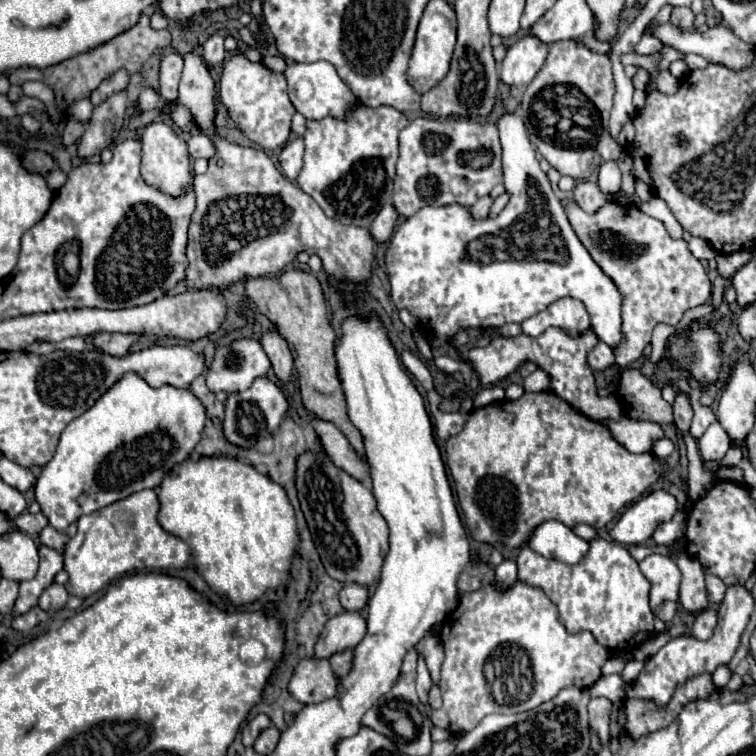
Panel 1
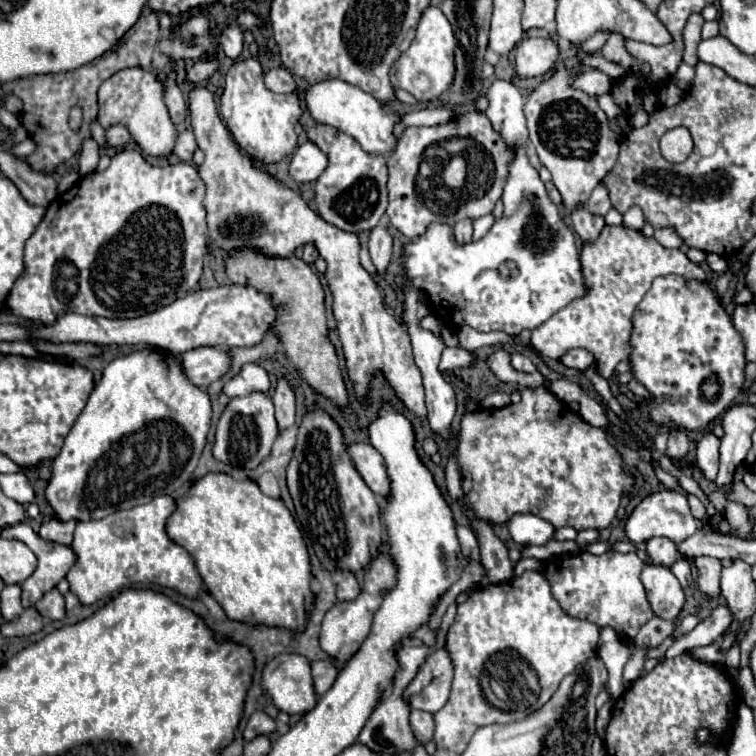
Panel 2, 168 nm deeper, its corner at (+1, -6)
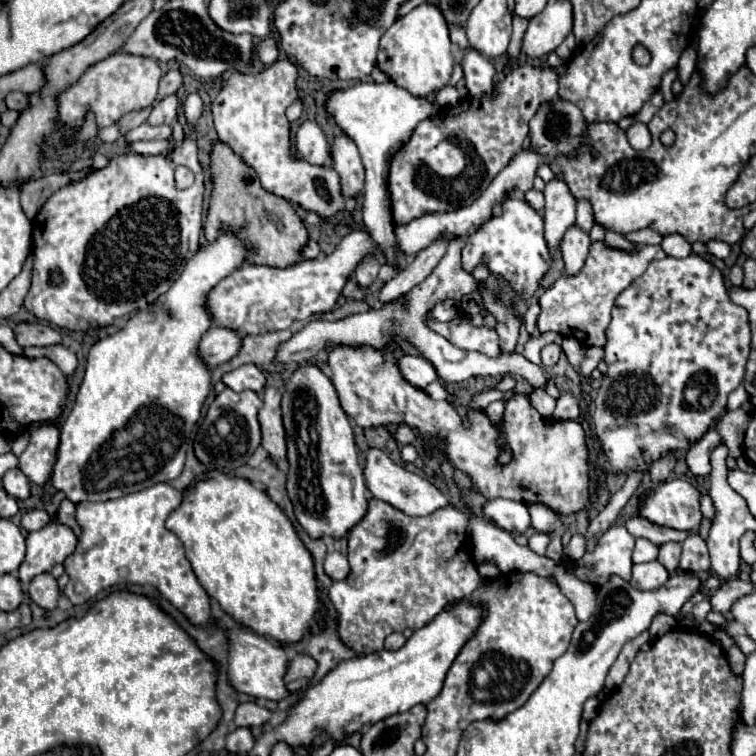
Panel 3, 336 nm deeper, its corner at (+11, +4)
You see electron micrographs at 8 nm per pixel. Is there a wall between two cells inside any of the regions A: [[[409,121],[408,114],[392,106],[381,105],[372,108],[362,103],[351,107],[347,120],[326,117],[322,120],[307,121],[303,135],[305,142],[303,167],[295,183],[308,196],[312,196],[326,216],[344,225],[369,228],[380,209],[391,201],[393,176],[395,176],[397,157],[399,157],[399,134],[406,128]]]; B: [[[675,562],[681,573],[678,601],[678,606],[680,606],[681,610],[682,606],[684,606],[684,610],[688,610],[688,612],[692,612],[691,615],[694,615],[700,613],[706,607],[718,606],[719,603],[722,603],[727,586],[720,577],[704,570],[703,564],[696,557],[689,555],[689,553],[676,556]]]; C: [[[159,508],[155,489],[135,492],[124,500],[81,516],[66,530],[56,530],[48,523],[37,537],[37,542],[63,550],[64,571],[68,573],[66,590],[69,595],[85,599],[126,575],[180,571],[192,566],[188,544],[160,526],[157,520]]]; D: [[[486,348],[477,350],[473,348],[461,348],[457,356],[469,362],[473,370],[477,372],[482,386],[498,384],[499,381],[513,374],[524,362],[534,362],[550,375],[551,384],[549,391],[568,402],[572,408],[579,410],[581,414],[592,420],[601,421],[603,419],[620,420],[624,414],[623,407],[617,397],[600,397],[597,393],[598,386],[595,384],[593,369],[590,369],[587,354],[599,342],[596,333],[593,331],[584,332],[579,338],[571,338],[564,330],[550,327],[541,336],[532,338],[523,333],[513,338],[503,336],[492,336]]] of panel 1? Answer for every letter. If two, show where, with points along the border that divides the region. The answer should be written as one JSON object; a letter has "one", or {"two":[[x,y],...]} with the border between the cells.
{"A":"one","B":{"two":[[705,570],[703,573],[705,593],[710,605]]},"C":{"two":[[76,524],[74,534],[63,545],[63,549]]},"D":"one"}

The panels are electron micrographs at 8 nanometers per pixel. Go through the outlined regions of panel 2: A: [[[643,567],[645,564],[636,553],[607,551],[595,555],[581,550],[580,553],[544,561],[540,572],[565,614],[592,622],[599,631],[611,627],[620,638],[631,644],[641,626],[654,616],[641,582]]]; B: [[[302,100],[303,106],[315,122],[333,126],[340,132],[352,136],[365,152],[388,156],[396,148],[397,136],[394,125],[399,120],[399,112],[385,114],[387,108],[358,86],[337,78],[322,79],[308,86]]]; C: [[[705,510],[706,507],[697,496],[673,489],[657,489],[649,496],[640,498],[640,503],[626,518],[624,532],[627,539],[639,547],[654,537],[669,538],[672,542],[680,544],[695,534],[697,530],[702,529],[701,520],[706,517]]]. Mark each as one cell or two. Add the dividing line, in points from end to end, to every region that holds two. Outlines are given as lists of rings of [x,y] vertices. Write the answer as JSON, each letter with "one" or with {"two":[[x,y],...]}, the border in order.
{"A":"one","B":"one","C":{"two":[[686,493],[689,511],[700,521]]}}

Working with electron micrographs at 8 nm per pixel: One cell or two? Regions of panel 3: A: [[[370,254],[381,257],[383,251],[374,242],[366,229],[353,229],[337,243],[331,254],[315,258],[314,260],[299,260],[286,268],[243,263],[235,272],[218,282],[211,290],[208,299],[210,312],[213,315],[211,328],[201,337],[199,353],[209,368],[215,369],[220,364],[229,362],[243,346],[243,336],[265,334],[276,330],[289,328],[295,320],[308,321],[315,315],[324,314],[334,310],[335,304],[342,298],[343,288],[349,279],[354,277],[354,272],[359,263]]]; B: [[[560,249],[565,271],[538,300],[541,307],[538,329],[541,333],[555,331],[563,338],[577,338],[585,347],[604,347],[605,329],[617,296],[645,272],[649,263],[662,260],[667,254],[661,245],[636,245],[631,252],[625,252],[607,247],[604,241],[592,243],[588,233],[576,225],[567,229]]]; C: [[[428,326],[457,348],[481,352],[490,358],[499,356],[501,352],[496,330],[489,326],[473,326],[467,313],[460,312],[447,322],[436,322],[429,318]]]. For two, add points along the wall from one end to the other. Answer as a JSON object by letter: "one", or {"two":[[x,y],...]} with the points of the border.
{"A":{"two":[[212,325],[230,327],[242,336]]},"B":{"two":[[592,243],[588,248],[588,253],[580,271],[572,276],[563,273]]},"C":"one"}

